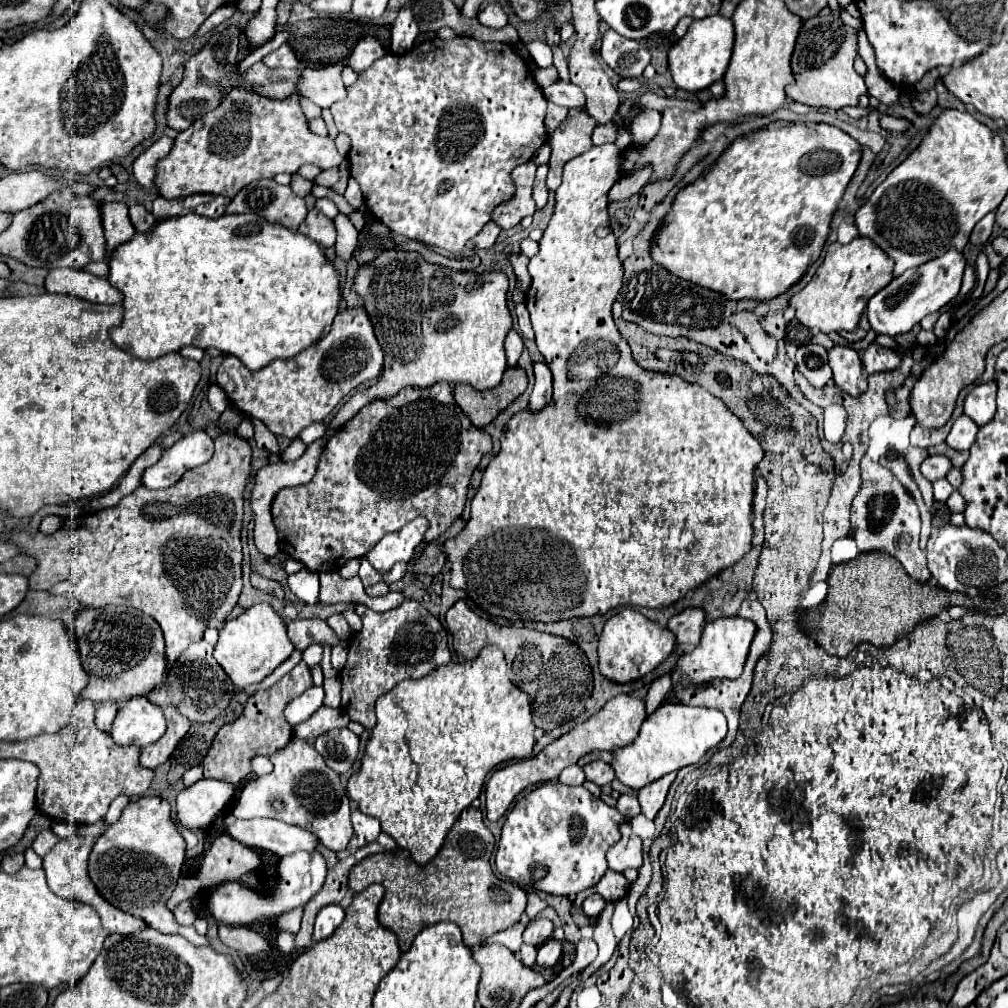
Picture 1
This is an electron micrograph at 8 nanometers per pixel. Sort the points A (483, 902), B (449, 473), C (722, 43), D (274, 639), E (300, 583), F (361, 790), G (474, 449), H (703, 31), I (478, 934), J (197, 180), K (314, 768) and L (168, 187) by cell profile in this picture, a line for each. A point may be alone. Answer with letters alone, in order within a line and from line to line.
A I
B G
C H
D
E
F
J L
K

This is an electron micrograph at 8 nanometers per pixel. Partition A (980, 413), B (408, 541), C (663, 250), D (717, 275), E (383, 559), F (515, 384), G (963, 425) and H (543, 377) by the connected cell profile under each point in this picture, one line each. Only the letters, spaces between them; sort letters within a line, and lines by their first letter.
A
B E
C D
F
G
H

